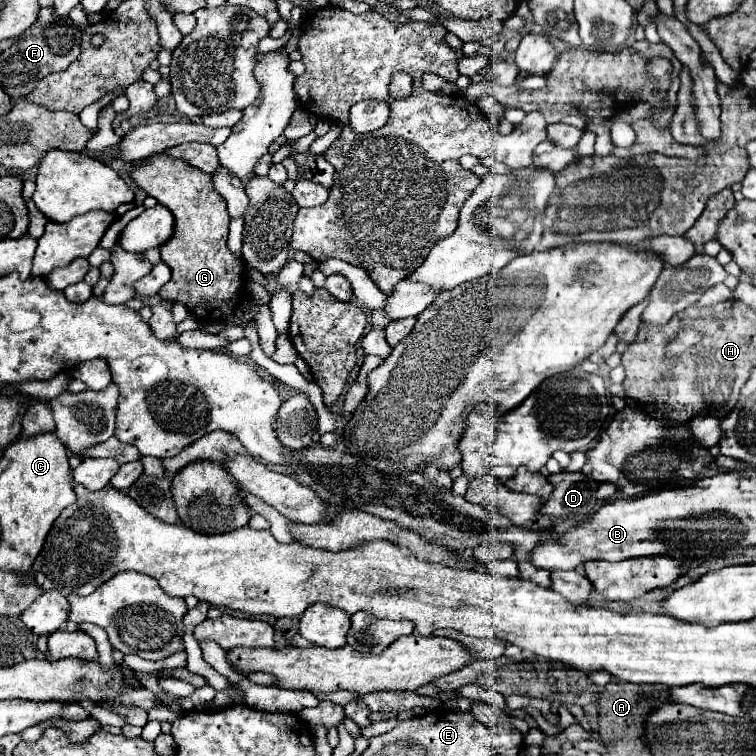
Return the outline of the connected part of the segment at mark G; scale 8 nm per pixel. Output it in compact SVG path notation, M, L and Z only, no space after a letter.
M161 152L135 164L131 178L161 206L169 208L175 218L175 234L161 246L161 260L173 270L173 278L159 290L159 296L167 302L181 302L201 324L231 320L237 308L249 300L245 296L247 264L227 248L231 218L225 200L213 190L211 176Z

